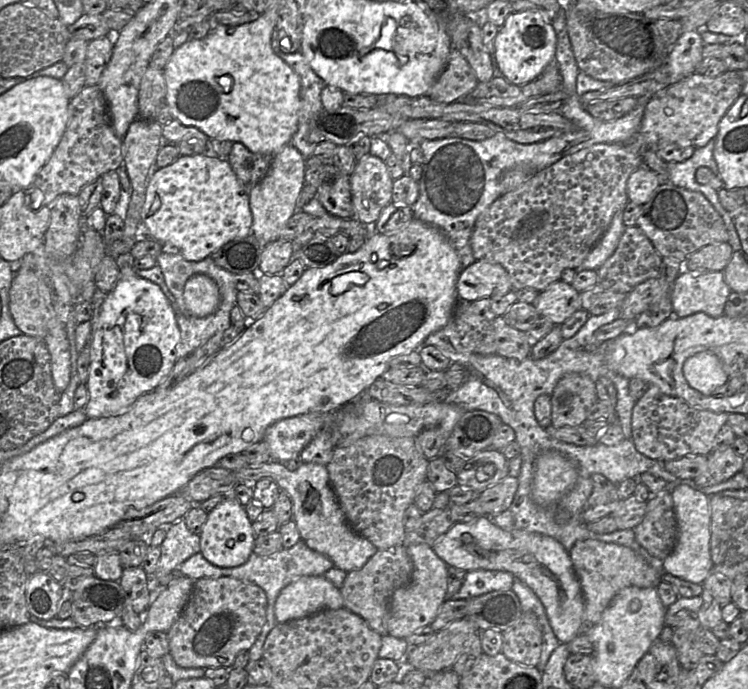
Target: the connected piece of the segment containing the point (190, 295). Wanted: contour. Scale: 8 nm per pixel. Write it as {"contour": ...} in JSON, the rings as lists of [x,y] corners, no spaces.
{"contour":[[[195,274],[186,281],[183,298],[190,314],[196,317],[212,314],[221,302],[215,281],[204,274]]]}

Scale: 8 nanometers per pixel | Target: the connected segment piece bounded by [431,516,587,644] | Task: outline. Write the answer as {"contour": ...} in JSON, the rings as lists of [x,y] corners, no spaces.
{"contour":[[[481,516],[471,522],[455,523],[431,547],[448,567],[453,566],[467,572],[484,569],[507,571],[513,574],[515,579],[521,580],[540,599],[545,608],[549,624],[560,643],[568,644],[576,636],[586,632],[584,598],[579,579],[568,552],[554,538],[516,528],[503,530],[494,525],[489,517]]]}

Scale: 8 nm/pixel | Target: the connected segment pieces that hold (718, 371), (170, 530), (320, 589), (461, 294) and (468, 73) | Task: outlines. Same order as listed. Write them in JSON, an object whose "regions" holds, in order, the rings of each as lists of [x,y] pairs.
{"regions":[[[[707,351],[690,356],[683,364],[683,374],[692,388],[707,396],[727,380],[720,359]]],[[[177,519],[167,527],[167,534],[159,548],[161,553],[156,571],[147,575],[150,603],[164,590],[158,577],[171,573],[189,557],[199,553],[200,538],[187,528],[184,520]]],[[[301,576],[280,591],[274,613],[277,623],[283,623],[308,617],[324,609],[343,607],[340,589],[325,576]]],[[[476,260],[462,269],[457,279],[458,299],[473,302],[512,290],[505,268],[493,260]]],[[[451,48],[446,66],[426,96],[436,102],[456,102],[477,84],[476,75],[467,60],[456,48]]]]}

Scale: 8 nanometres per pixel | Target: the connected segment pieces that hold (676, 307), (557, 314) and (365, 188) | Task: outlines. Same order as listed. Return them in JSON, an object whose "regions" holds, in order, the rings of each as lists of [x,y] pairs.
{"regions":[[[[683,271],[671,291],[673,314],[683,318],[698,312],[711,317],[724,315],[731,290],[723,271]]],[[[561,279],[540,291],[532,304],[541,316],[559,326],[576,311],[582,309],[581,293]]],[[[368,153],[356,162],[350,176],[354,217],[375,223],[384,207],[392,202],[393,179],[385,161]]]]}

